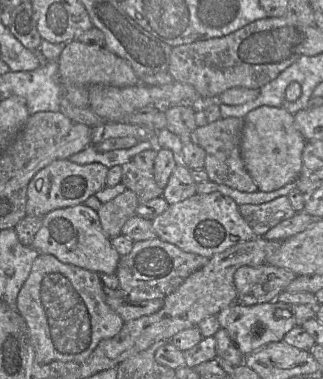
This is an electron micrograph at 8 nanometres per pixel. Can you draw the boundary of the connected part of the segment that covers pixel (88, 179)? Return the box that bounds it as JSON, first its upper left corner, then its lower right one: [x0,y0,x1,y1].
[26,159,109,217]

